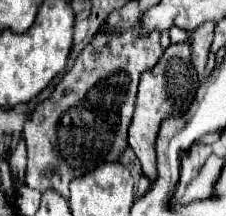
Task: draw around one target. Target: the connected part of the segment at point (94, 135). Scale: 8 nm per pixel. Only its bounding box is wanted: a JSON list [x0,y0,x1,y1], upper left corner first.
[24,29,162,199]

